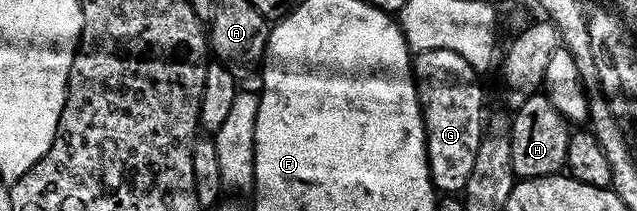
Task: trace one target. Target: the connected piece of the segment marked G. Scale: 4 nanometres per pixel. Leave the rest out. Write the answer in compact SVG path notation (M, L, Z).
M428 49L413 56L412 74L414 84L418 86L418 100L422 102L422 120L426 122L426 159L430 163L430 180L434 183L434 190L438 193L462 193L484 136L479 72L474 71L472 65L460 57L460 53L452 53L452 49Z

